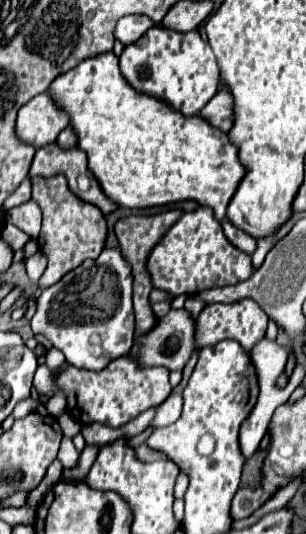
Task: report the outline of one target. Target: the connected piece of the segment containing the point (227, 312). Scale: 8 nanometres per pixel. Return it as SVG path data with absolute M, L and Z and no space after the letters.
M249 299L231 303L231 305L223 305L223 303L215 303L215 305L207 305L197 321L197 345L199 347L207 347L207 345L215 345L221 339L235 339L241 343L241 347L245 347L245 351L251 351L251 347L265 337L265 329L267 329L267 315L265 311Z

